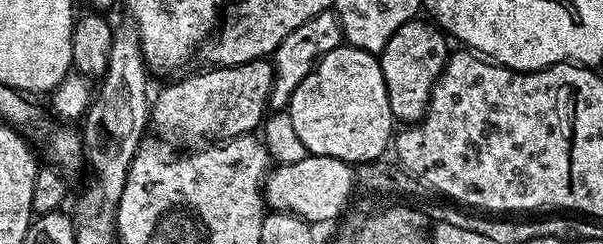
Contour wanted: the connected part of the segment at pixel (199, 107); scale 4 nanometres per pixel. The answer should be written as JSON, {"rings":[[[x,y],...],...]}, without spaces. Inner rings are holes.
{"rings":[[[260,58],[259,60],[251,60],[247,64],[239,64],[238,66],[215,66],[212,68],[205,68],[202,74],[189,74],[186,78],[181,79],[179,82],[173,83],[171,86],[165,86],[151,102],[151,126],[155,131],[156,137],[170,143],[178,144],[177,142],[197,142],[193,144],[213,144],[218,140],[228,140],[230,138],[240,138],[242,136],[249,136],[254,133],[253,130],[262,125],[263,119],[267,114],[267,107],[269,105],[269,93],[273,87],[273,64],[269,58]]]}

